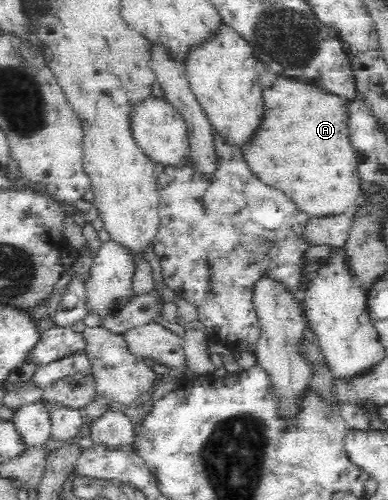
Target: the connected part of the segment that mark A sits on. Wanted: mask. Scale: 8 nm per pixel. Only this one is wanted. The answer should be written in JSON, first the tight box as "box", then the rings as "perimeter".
{"box":[243,76,362,217],"perimeter":[[[278,76],[274,85],[263,91],[264,119],[254,139],[243,149],[252,171],[270,187],[280,187],[302,211],[311,217],[330,217],[349,213],[362,199],[358,173],[358,153],[350,143],[349,101],[316,84]]]}

